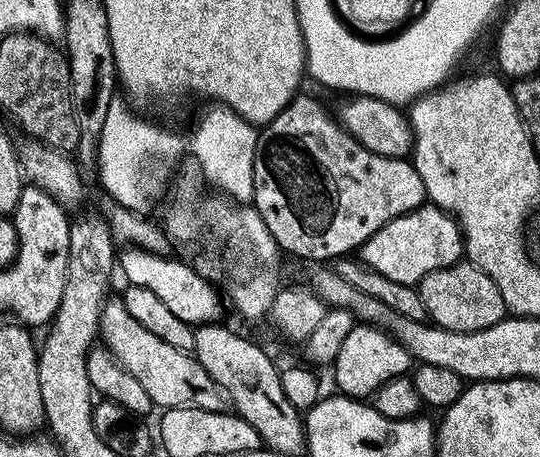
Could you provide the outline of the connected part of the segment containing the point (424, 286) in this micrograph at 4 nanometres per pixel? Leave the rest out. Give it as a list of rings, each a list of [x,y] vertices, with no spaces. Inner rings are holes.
[[[469,260],[457,262],[455,266],[449,266],[443,270],[432,272],[428,276],[424,276],[424,280],[418,283],[416,289],[420,297],[425,299],[429,321],[444,329],[455,331],[486,329],[490,325],[494,325],[507,317],[508,314],[504,300],[500,296],[500,292],[496,288],[494,281],[479,266],[475,266]]]

